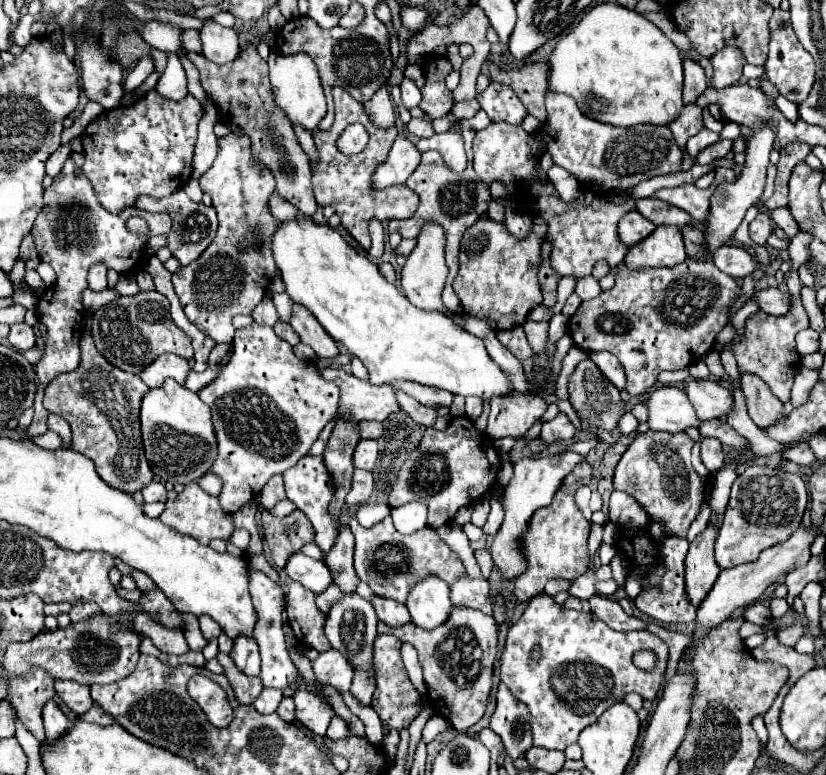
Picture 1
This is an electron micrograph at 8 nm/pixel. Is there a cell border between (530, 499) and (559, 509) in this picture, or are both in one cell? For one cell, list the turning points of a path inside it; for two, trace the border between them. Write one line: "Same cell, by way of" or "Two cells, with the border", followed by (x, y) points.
Two cells, with the border (528, 528), (535, 511), (551, 504), (551, 501), (555, 498), (555, 493), (557, 493), (563, 482)

